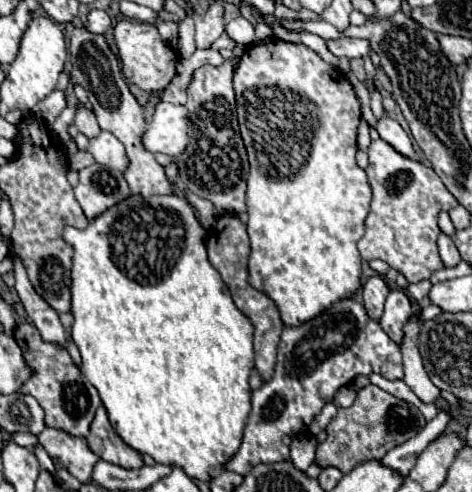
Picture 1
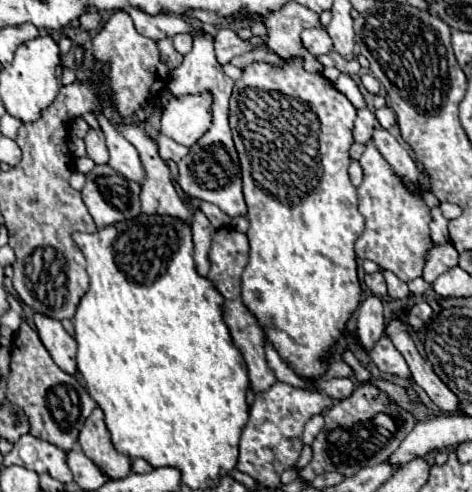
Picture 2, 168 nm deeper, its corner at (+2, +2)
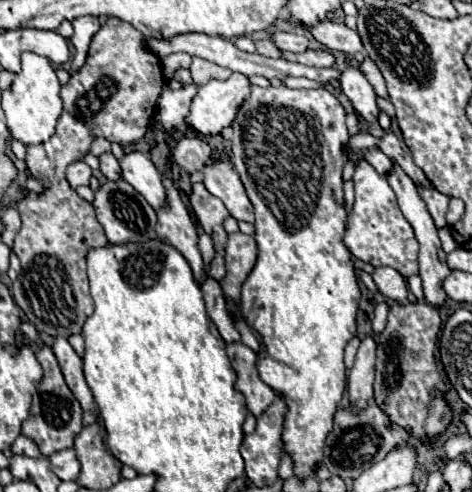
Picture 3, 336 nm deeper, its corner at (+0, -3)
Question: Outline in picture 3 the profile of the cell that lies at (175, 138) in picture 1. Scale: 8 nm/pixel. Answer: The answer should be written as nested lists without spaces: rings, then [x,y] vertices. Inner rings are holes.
[[[233,73],[227,81],[205,83],[191,101],[187,127],[203,137],[219,135],[235,119],[239,105],[249,95],[249,85],[241,73]]]

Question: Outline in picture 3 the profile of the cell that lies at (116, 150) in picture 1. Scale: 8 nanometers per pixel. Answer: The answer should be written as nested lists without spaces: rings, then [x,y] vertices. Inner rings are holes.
[[[141,151],[125,153],[119,165],[121,165],[121,177],[133,189],[137,189],[153,209],[159,209],[165,203],[165,189],[161,185],[161,175],[147,155],[143,155]]]

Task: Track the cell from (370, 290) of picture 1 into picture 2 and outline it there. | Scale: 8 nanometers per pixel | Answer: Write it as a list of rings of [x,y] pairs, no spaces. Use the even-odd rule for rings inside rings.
[[[369,296],[359,306],[359,318],[357,318],[357,334],[359,344],[365,352],[371,352],[377,340],[383,336],[385,324],[383,324],[383,304],[377,296]]]

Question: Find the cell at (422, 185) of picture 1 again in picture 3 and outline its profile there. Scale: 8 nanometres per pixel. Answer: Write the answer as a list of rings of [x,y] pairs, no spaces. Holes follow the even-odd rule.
[[[361,159],[357,163],[353,183],[355,183],[355,203],[349,215],[349,229],[345,233],[345,245],[349,247],[349,251],[357,259],[371,263],[373,267],[389,265],[397,269],[405,279],[417,275],[419,243],[415,239],[413,227],[403,217],[387,179],[379,175],[375,167],[371,167],[365,159]]]

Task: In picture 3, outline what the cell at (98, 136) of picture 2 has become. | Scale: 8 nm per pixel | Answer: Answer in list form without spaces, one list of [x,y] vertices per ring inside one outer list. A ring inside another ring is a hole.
[[[103,153],[103,155],[99,155],[99,163],[101,163],[101,173],[103,173],[107,179],[111,179],[111,181],[121,179],[121,175],[119,175],[119,161],[113,157],[113,153]]]

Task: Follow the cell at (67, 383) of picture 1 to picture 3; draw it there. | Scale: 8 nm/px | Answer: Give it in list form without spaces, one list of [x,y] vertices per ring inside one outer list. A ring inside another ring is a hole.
[[[31,341],[31,349],[35,351],[35,357],[39,359],[39,363],[43,367],[43,379],[37,383],[37,389],[35,389],[35,395],[33,395],[33,401],[31,401],[29,419],[23,421],[21,433],[37,443],[41,455],[49,457],[57,451],[73,447],[75,435],[83,429],[83,409],[79,405],[79,401],[73,397],[71,389],[67,387],[51,347],[47,347],[47,345],[37,347],[35,341]]]

